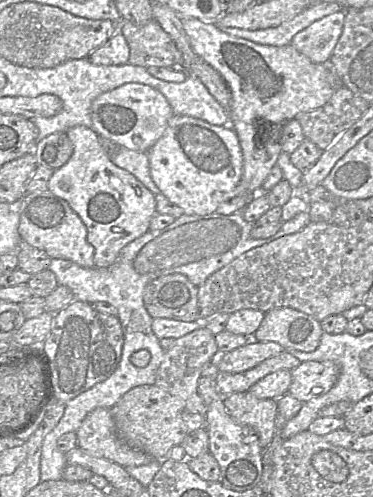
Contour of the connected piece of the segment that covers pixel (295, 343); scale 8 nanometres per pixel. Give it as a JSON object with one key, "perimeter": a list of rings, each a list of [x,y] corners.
{"perimeter":[[[280,307],[265,313],[254,334],[259,342],[276,342],[285,350],[311,352],[318,348],[321,322],[299,310]]]}

